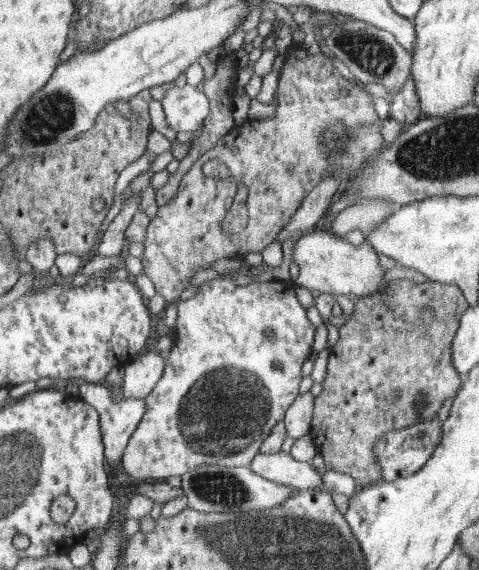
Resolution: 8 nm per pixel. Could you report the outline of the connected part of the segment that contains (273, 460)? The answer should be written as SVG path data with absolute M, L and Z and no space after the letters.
M289 452L257 454L251 465L252 471L270 481L284 484L298 491L321 491L326 487L324 477L311 462L297 461Z

